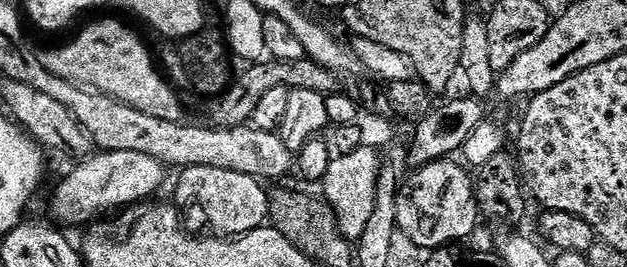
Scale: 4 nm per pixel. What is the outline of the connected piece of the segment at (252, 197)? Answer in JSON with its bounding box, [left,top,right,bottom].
[175,166,271,238]

